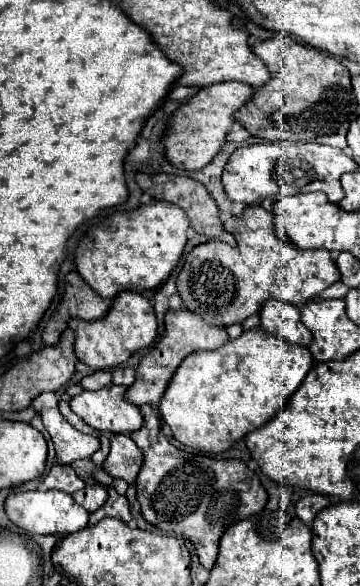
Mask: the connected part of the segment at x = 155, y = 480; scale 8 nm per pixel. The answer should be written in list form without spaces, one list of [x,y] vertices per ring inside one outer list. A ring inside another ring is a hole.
[[[143,405],[143,427],[131,433],[131,439],[143,451],[143,467],[137,477],[137,501],[141,503],[141,515],[147,523],[159,527],[169,535],[181,535],[189,539],[205,569],[213,569],[219,553],[221,535],[235,523],[247,519],[247,515],[259,513],[267,503],[267,491],[261,495],[259,477],[245,467],[239,459],[215,459],[207,455],[193,455],[181,451],[169,443],[161,433],[159,411]]]

